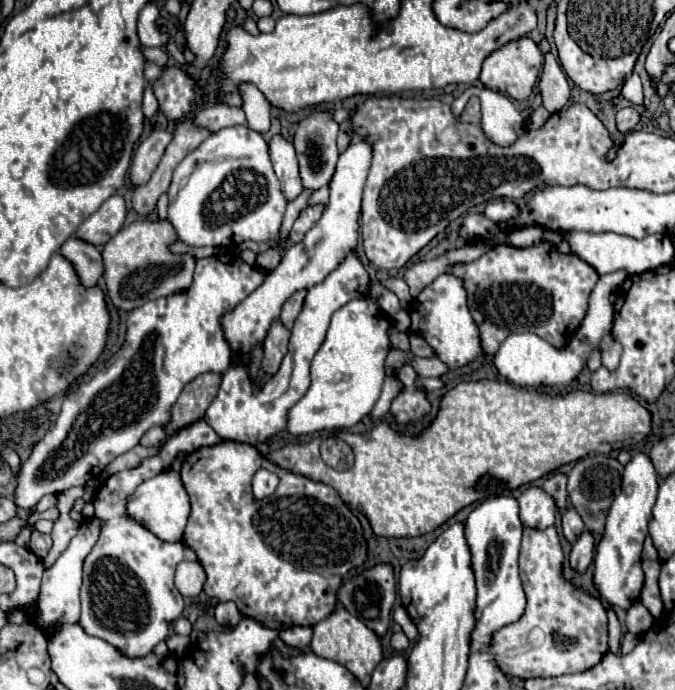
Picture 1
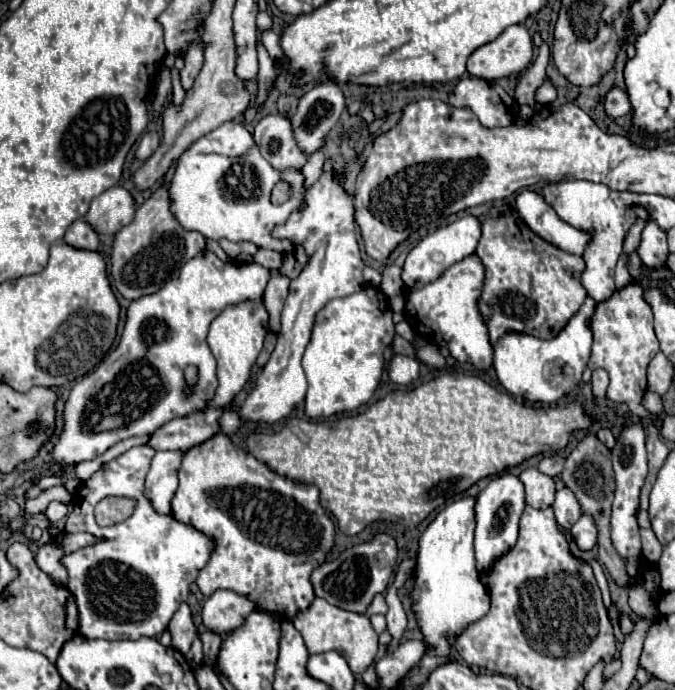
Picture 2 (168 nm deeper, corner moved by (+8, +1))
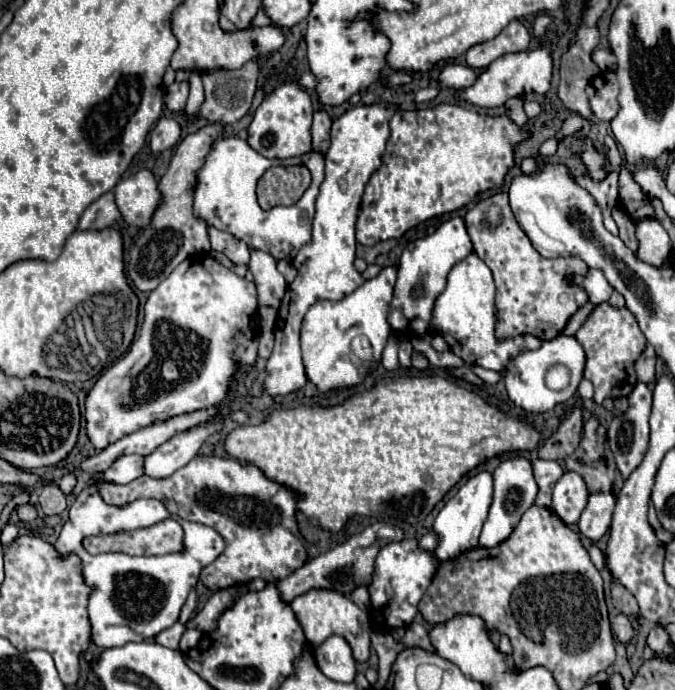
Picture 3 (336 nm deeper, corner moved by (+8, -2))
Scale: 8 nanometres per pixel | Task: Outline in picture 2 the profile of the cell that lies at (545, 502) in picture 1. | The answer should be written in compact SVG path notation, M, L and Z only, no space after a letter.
M527 468L521 472L521 482L525 484L525 502L535 510L545 510L553 504L555 482L553 478L541 474L537 468Z

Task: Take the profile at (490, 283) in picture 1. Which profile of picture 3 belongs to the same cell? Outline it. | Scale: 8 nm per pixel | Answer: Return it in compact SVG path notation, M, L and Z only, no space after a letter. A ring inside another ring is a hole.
M505 191L493 193L487 199L481 199L475 207L471 207L465 215L465 225L473 243L473 251L493 271L493 279L497 285L495 333L499 339L509 339L525 333L535 335L541 341L555 339L567 325L569 317L589 301L583 287L567 281L569 277L585 275L589 271L587 263L581 261L579 257L559 257L559 259L541 257L533 249L525 231L515 221ZM491 203L499 203L503 207L503 223L497 225L495 229L487 229L483 225L483 215Z

